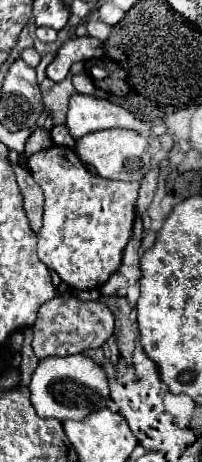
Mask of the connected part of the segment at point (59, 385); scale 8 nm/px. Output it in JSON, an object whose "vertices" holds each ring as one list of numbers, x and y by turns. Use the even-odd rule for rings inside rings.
{"vertices":[[74,354,64,358,62,356,42,358,32,374,32,382,28,388,36,414,40,414,40,418,56,418,60,422,84,420,92,412,106,408,110,400,110,388,104,368,84,354],[94,400,96,400,96,410,94,410]]}

